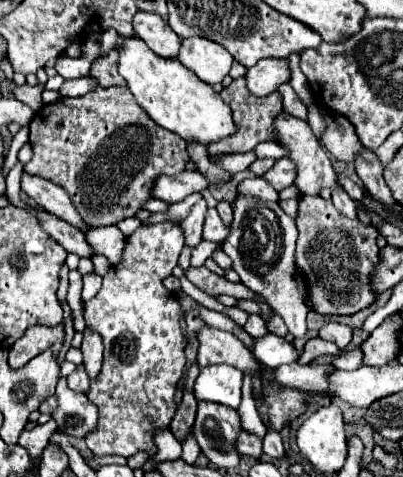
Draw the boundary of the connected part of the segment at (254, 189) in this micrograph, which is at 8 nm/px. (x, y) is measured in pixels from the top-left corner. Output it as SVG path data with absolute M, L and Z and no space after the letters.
M248 178L238 186L238 194L246 194L252 198L260 198L260 200L270 200L270 202L278 202L278 190L274 190L264 178Z

